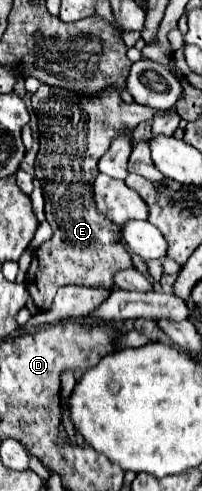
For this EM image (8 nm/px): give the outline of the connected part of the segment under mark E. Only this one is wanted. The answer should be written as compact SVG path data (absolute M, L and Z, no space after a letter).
M40 85L40 89L32 95L32 107L38 117L40 127L40 151L36 159L36 177L42 181L44 199L46 199L46 219L52 225L52 239L46 241L32 257L32 265L26 273L26 287L30 297L34 299L40 311L48 311L52 299L62 285L86 285L86 287L114 287L114 273L120 269L132 267L130 255L122 245L120 227L106 219L100 211L94 209L94 179L98 171L98 159L108 151L114 135L122 133L122 129L132 129L142 121L154 119L154 115L164 115L166 111L154 111L146 105L124 103L120 99L120 91L106 89L96 97L80 97L72 91L50 89L48 85Z

